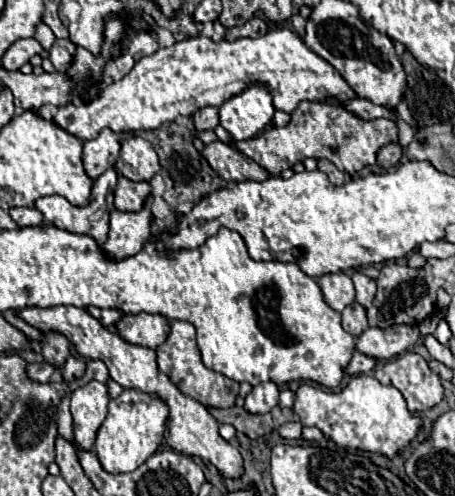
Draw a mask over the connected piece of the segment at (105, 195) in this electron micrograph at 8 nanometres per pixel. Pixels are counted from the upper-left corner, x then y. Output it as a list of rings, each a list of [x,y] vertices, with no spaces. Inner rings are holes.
[[[110,168],[110,172],[104,172],[98,180],[94,180],[92,186],[92,194],[90,194],[90,204],[86,206],[74,206],[70,204],[66,198],[62,196],[42,196],[36,200],[36,208],[44,214],[44,220],[68,230],[68,232],[78,232],[78,234],[88,234],[94,236],[94,240],[98,240],[98,244],[106,242],[108,236],[108,216],[110,216],[110,208],[114,208],[114,184],[116,184],[116,172],[114,168]]]

